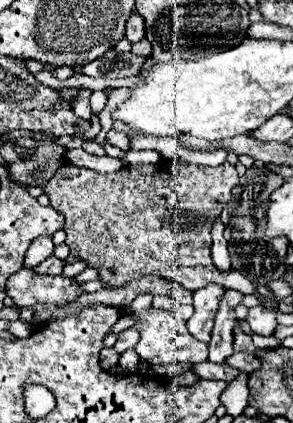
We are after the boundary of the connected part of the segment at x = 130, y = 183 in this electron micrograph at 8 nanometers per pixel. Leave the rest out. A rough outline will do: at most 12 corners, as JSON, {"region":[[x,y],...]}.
{"region":[[224,161],[62,165],[44,187],[108,289],[158,275],[260,295],[212,265]]}

